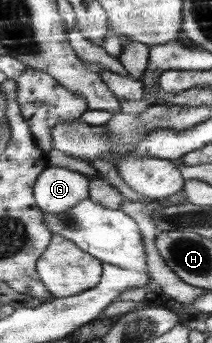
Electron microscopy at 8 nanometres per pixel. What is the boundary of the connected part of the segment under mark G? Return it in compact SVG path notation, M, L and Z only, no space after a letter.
M50 166L35 187L39 207L51 214L63 214L90 197L92 180L67 167Z

